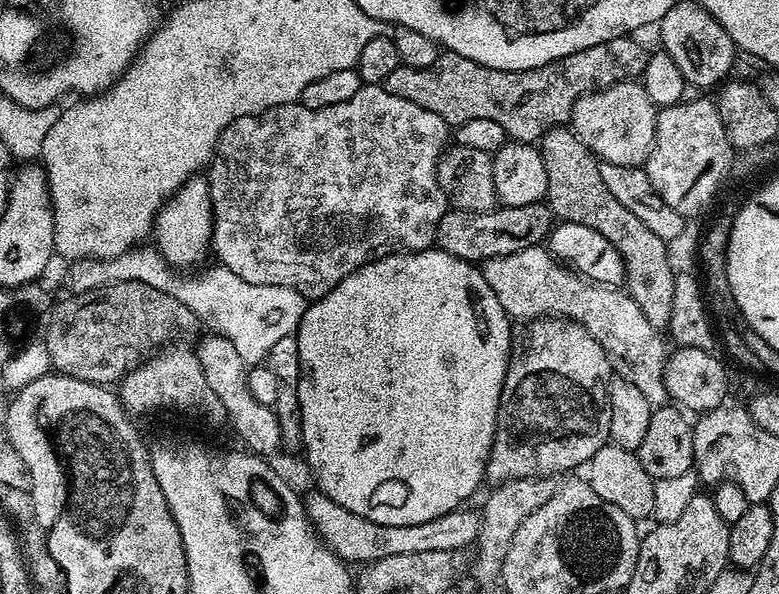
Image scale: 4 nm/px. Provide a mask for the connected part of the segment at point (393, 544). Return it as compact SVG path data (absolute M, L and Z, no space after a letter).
M319 490L305 495L303 502L309 518L316 525L316 535L339 560L352 566L367 566L375 560L391 558L393 554L422 554L426 550L460 554L463 548L471 549L479 538L481 513L476 508L468 508L472 506L461 506L445 516L430 518L430 522L418 522L414 526L382 526L378 522L370 522L370 518L350 514L346 506L338 506L338 502Z

